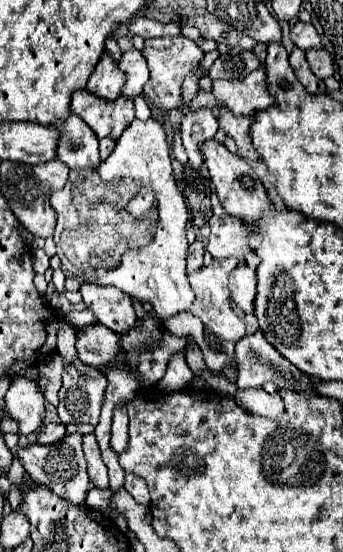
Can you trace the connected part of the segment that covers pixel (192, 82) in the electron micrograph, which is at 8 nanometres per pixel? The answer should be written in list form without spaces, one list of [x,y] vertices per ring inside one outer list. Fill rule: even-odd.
[[[192,73],[192,77],[186,77],[186,81],[184,81],[184,101],[192,101],[192,97],[196,95],[196,89],[198,89],[198,79],[200,79],[200,75],[196,73],[196,77],[194,77],[194,73]]]

